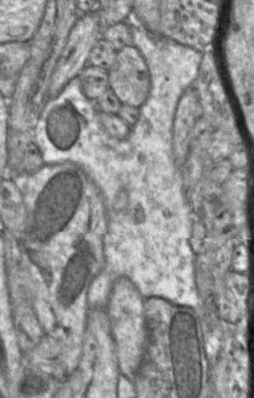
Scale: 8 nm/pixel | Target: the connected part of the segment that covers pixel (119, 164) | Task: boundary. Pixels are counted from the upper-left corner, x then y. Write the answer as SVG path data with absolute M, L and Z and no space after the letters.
M135 19L127 21L131 28L133 46L142 54L150 74L148 97L139 107L138 121L131 127L127 138L117 139L106 131L100 121L96 102L84 94L80 78L76 76L57 97L45 103L33 131L33 142L40 149L45 165L73 162L81 166L104 200L108 217L108 230L104 238L105 264L89 287L89 308L106 308L114 282L119 277L130 279L144 299L160 297L176 305L190 307L200 319L204 347L212 367L219 358L224 333L221 318L219 325L213 324L211 308L203 301L196 285L195 262L198 254L191 245L192 227L196 217L185 191L182 169L176 164L173 153L173 126L178 102L184 91L192 87L197 79L203 52L154 34Z

